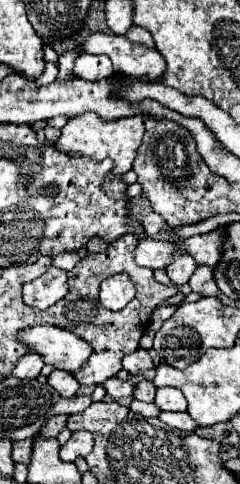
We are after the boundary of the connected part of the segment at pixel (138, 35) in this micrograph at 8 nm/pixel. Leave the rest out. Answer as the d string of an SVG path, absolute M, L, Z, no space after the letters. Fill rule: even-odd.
M132 25L128 31L126 31L126 37L134 43L142 43L146 47L154 47L154 41L152 41L152 35L150 31L146 31L144 27L138 27L138 25Z

